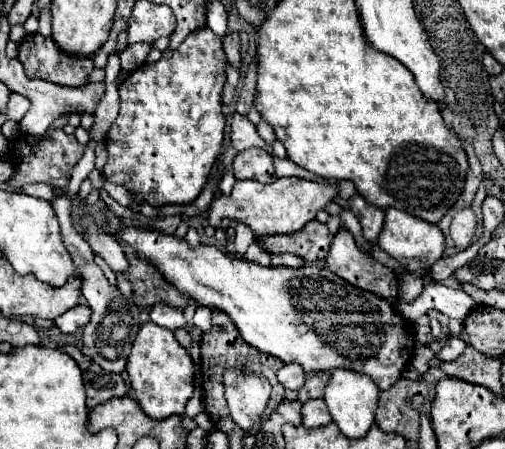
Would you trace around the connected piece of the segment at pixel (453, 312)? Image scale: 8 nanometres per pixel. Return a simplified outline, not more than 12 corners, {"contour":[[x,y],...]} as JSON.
{"contour":[[428,281],[414,303],[398,303],[406,319],[436,309],[462,321],[474,299]]}

